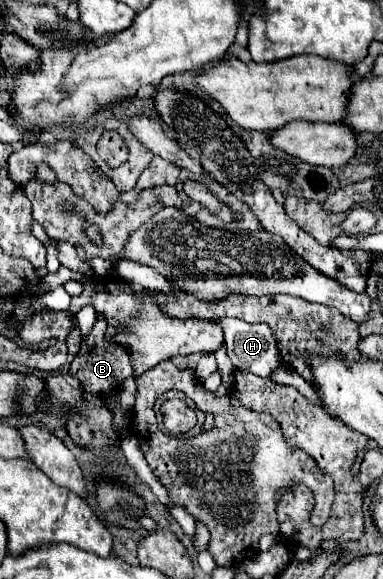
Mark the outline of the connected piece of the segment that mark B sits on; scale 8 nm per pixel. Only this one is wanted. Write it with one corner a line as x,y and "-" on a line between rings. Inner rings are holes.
99,318
93,326
93,330
89,332
89,336
85,338
83,346
87,346
85,350
81,350
75,360
71,362
71,370
69,374
79,378
83,388
87,392
93,392
93,394
107,394
109,390
115,390
121,386
121,382
129,376
133,376
133,368
131,368
131,362
129,362
129,354
125,348
121,346
115,346
115,344
109,344
109,336
107,336
107,322
105,318

